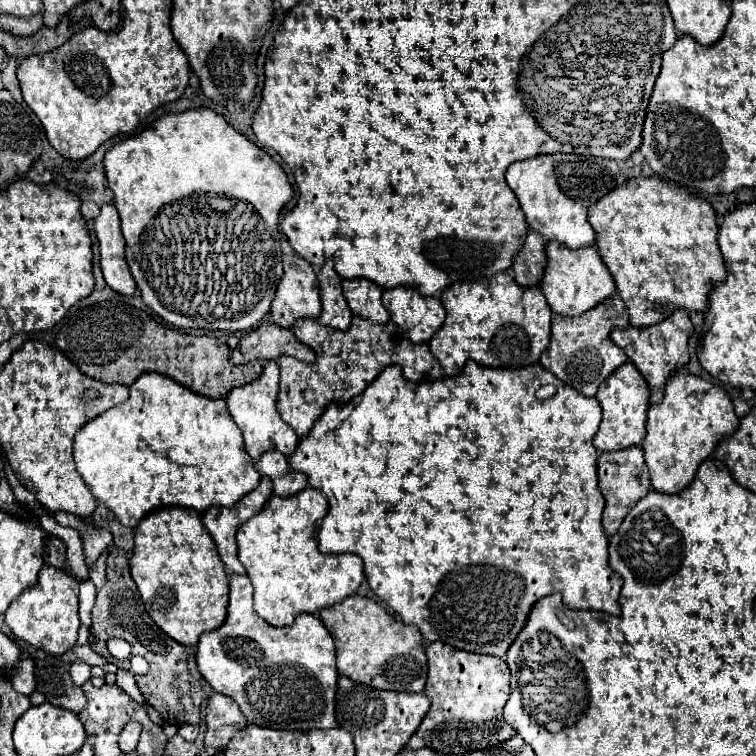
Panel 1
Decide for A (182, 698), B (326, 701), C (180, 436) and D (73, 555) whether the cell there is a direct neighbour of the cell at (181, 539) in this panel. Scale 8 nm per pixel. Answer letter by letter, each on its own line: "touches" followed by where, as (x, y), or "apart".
A: touches (148, 613)
B: touches (226, 612)
C: touches (169, 505)
D: apart

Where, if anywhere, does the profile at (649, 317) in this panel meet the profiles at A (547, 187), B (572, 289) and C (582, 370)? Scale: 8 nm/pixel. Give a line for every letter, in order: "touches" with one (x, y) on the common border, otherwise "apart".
A: touches (593, 204)
B: touches (606, 267)
C: touches (625, 305)

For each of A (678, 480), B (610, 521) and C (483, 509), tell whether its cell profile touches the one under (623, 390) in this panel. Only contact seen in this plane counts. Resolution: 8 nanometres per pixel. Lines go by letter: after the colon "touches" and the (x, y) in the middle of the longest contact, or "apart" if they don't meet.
A: touches (645, 425)
B: touches (619, 448)
C: touches (598, 425)

